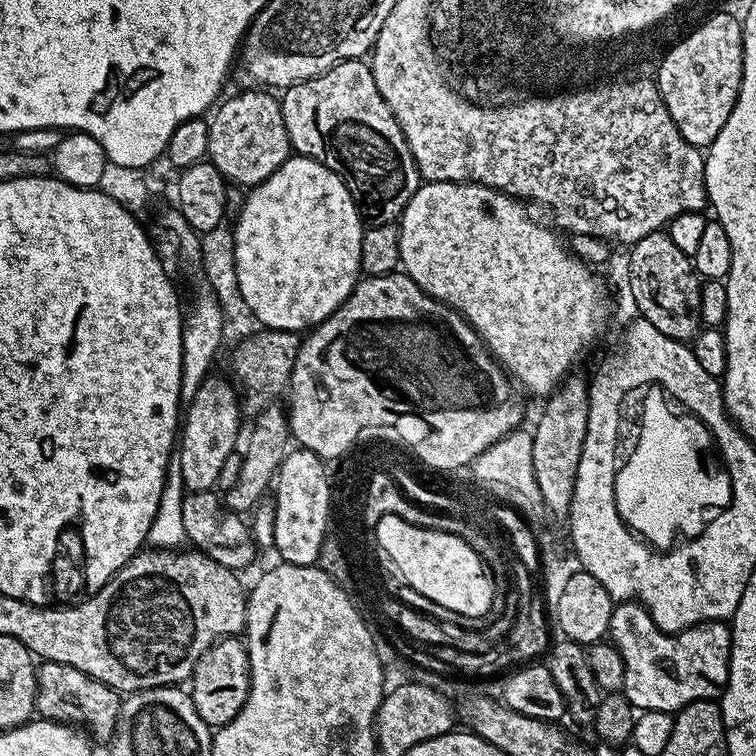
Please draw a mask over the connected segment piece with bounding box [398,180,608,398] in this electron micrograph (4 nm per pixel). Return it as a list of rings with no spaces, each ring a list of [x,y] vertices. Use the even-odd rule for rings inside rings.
[[[433,180],[431,182],[424,182],[421,183],[420,189],[415,192],[414,195],[410,198],[410,202],[407,204],[406,207],[404,207],[404,211],[400,213],[398,217],[398,227],[400,230],[400,262],[403,268],[403,271],[409,276],[409,278],[414,281],[414,283],[420,287],[422,291],[427,294],[427,296],[433,296],[436,300],[441,300],[444,304],[448,305],[449,308],[456,309],[457,312],[460,313],[461,316],[464,317],[465,320],[468,321],[469,324],[472,325],[472,328],[475,330],[475,332],[480,335],[482,339],[484,339],[484,345],[488,348],[488,351],[492,353],[493,356],[496,357],[497,360],[500,361],[501,368],[504,369],[505,372],[508,373],[509,377],[513,381],[518,382],[519,387],[523,389],[525,393],[533,392],[534,395],[540,396],[539,398],[547,397],[548,393],[554,391],[556,389],[556,385],[560,383],[561,380],[564,379],[565,376],[569,375],[573,371],[572,368],[576,364],[576,359],[579,358],[580,355],[583,354],[584,351],[587,350],[588,347],[591,346],[592,343],[595,342],[596,339],[599,338],[600,335],[603,334],[604,331],[608,328],[608,292],[606,289],[604,289],[604,284],[602,281],[599,280],[598,277],[595,276],[593,269],[589,267],[585,261],[581,260],[579,256],[576,255],[575,251],[567,243],[564,244],[562,241],[559,240],[558,237],[555,236],[557,233],[553,231],[551,227],[543,228],[542,225],[539,224],[536,220],[531,220],[530,217],[528,217],[528,212],[524,208],[525,205],[521,203],[517,197],[514,196],[508,196],[505,194],[505,192],[498,192],[494,188],[487,188],[485,184],[478,184],[475,182],[457,182],[454,180]]]

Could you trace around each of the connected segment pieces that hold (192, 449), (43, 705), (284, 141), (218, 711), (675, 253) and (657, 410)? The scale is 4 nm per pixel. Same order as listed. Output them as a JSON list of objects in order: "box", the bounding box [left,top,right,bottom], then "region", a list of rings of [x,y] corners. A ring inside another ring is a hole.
[{"box":[178,374,242,493],"region":[[[209,374],[191,403],[187,405],[178,436],[178,451],[182,460],[182,478],[189,493],[216,488],[216,479],[222,470],[222,462],[237,451],[236,435],[242,421],[242,401],[231,379]]]},{"box":[36,660,121,741],"region":[[[46,660],[37,667],[36,712],[45,720],[75,722],[86,726],[93,741],[111,741],[116,732],[121,699],[121,693],[115,688],[107,688],[101,680],[90,678],[82,670],[74,670],[74,666],[69,664]]]},{"box":[207,90,292,186],"region":[[[240,90],[237,93],[211,113],[207,159],[224,175],[225,181],[255,186],[270,178],[270,174],[290,159],[292,143],[286,134],[286,122],[282,122],[280,101],[271,91]]]},{"box":[190,638,249,730],"region":[[[225,638],[211,644],[202,654],[202,658],[198,658],[190,681],[190,695],[202,722],[206,722],[213,730],[230,723],[246,702],[249,683],[245,641],[240,638]]]},{"box":[628,231,702,342],"region":[[[667,231],[651,232],[646,234],[634,245],[631,245],[628,256],[628,292],[636,303],[639,315],[646,322],[651,322],[666,338],[674,338],[685,342],[695,341],[702,325],[700,322],[700,285],[702,278],[696,273],[692,265],[691,256],[682,254],[674,242],[670,242]]]},{"box":[614,386,728,544],"region":[[[654,386],[644,394],[643,428],[636,440],[636,449],[629,454],[626,464],[619,465],[614,476],[616,505],[624,523],[637,536],[644,532],[657,544],[666,544],[668,538],[660,538],[662,534],[672,534],[674,526],[686,526],[684,530],[693,533],[708,508],[720,508],[728,500],[728,480],[724,476],[712,480],[712,476],[701,472],[703,457],[698,448],[703,446],[704,439],[709,439],[708,429],[695,416],[677,411],[664,389]],[[682,506],[694,508],[688,510],[686,520],[682,518]]]}]

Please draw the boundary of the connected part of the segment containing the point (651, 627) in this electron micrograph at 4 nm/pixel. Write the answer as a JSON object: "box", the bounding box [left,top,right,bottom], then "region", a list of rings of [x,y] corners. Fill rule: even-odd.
{"box":[608,600,732,714],"region":[[[626,600],[613,607],[608,636],[618,654],[622,654],[626,668],[622,691],[633,709],[675,714],[695,700],[716,700],[723,696],[732,657],[732,634],[727,623],[712,620],[685,632],[664,632],[643,604]]]}

